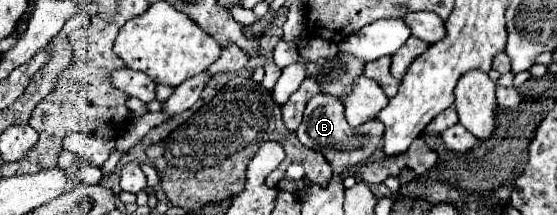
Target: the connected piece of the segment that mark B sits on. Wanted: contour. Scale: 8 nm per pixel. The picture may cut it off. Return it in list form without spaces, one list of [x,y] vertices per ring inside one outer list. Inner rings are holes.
[[[322,93],[308,101],[304,119],[296,131],[300,143],[314,151],[320,151],[330,161],[330,165],[334,167],[336,173],[342,171],[346,165],[356,165],[356,163],[368,161],[370,155],[374,153],[374,149],[378,147],[378,143],[382,141],[382,133],[384,133],[384,125],[380,119],[370,119],[356,129],[350,127],[344,117],[344,103],[338,97],[322,95]]]

